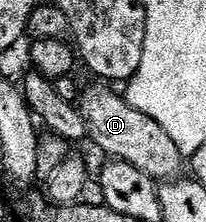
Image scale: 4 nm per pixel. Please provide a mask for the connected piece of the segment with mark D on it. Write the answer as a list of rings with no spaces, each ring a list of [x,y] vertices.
[[[93,83],[89,90],[82,92],[79,97],[79,112],[85,121],[85,131],[88,140],[94,141],[103,152],[109,153],[110,158],[131,163],[143,175],[147,175],[155,183],[172,181],[178,176],[181,169],[183,155],[179,147],[175,147],[175,142],[171,140],[171,135],[155,123],[143,111],[131,107],[131,103],[126,101],[120,92],[116,93],[116,88],[105,83]]]

